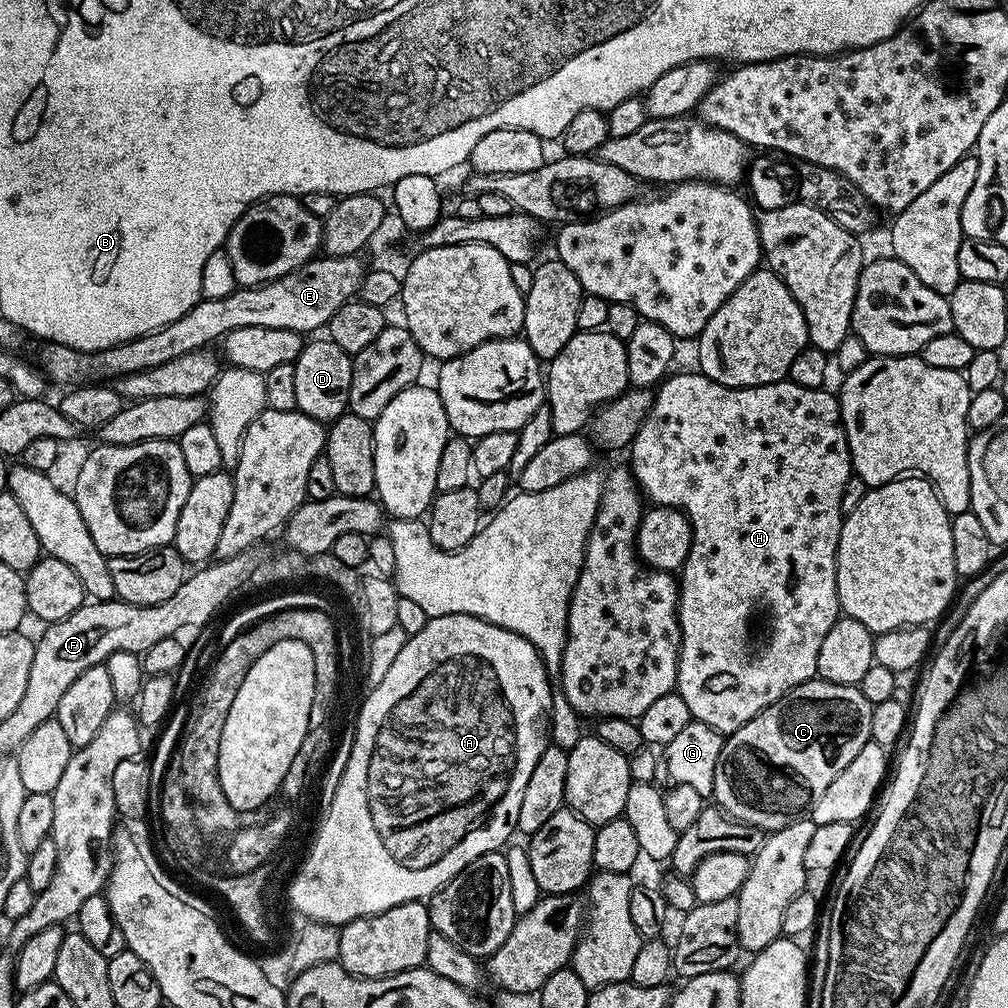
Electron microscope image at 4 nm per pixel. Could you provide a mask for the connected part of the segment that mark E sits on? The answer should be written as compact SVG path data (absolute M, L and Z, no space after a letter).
M321 255L269 284L259 284L256 288L237 287L236 291L226 294L226 298L201 298L193 308L186 310L186 314L182 314L182 318L178 318L178 322L170 322L150 334L106 350L79 352L65 344L48 342L41 347L44 349L40 352L38 364L53 385L112 382L126 374L138 374L138 370L163 366L174 358L182 358L182 354L208 348L215 340L216 343L223 341L230 330L242 330L242 326L266 326L274 332L286 330L301 334L315 328L323 329L336 311L359 293L366 271L366 265L360 259L359 255Z

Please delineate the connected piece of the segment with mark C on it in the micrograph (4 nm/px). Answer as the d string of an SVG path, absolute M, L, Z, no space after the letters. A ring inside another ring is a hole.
M813 678L794 686L778 702L763 708L737 732L731 733L722 746L718 766L714 770L711 799L728 816L758 826L765 833L776 832L782 826L811 813L812 808L826 794L830 782L854 762L858 750L870 743L870 714L872 703L860 693L855 684L835 684Z

